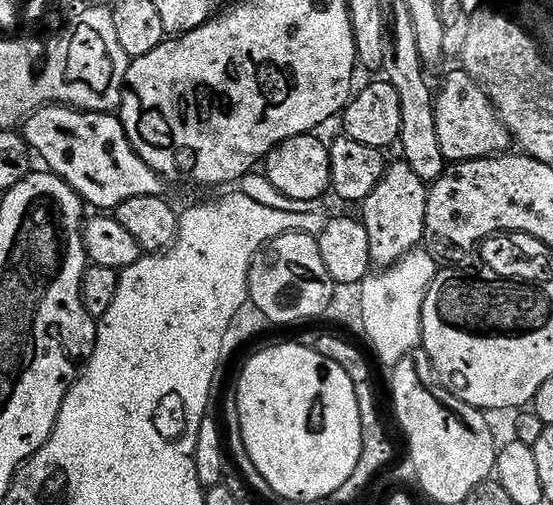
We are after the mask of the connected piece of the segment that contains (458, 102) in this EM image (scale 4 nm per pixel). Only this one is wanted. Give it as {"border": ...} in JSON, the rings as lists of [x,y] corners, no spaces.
{"border":[[[455,68],[444,78],[444,87],[435,99],[436,131],[440,151],[444,159],[456,162],[481,156],[499,155],[510,146],[510,135],[497,110],[470,76],[461,68]]]}

